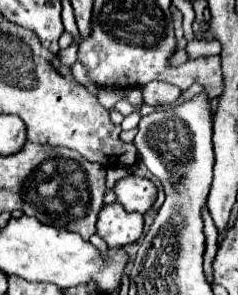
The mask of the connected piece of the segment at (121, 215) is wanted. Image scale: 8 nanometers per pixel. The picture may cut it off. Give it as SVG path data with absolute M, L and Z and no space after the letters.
M117 202L103 206L97 220L97 234L109 248L123 248L139 240L143 232L143 216L137 212L125 212Z

